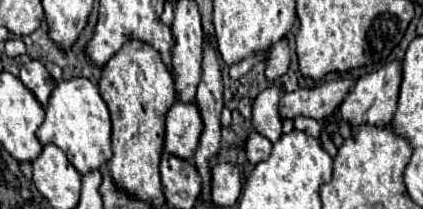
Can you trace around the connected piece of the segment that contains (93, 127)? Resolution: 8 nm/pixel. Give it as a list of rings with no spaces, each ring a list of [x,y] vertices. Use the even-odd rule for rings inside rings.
[[[88,78],[62,80],[54,86],[44,112],[44,122],[36,130],[36,136],[42,144],[60,146],[80,174],[86,174],[94,168],[104,168],[104,164],[112,156],[110,112],[98,92],[98,86],[94,86]]]

